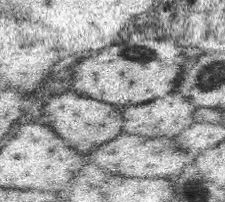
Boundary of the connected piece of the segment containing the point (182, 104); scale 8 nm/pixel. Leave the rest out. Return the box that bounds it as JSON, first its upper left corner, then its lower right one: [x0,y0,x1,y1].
[122,91,195,138]

